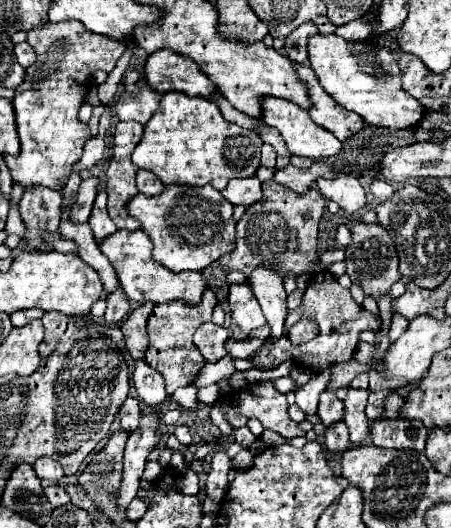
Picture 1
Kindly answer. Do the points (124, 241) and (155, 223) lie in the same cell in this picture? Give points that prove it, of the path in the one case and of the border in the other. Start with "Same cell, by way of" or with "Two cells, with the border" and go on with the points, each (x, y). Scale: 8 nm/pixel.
Two cells, with the border (141, 229), (154, 243), (153, 259), (162, 264), (163, 267), (169, 268), (175, 273), (202, 271)

